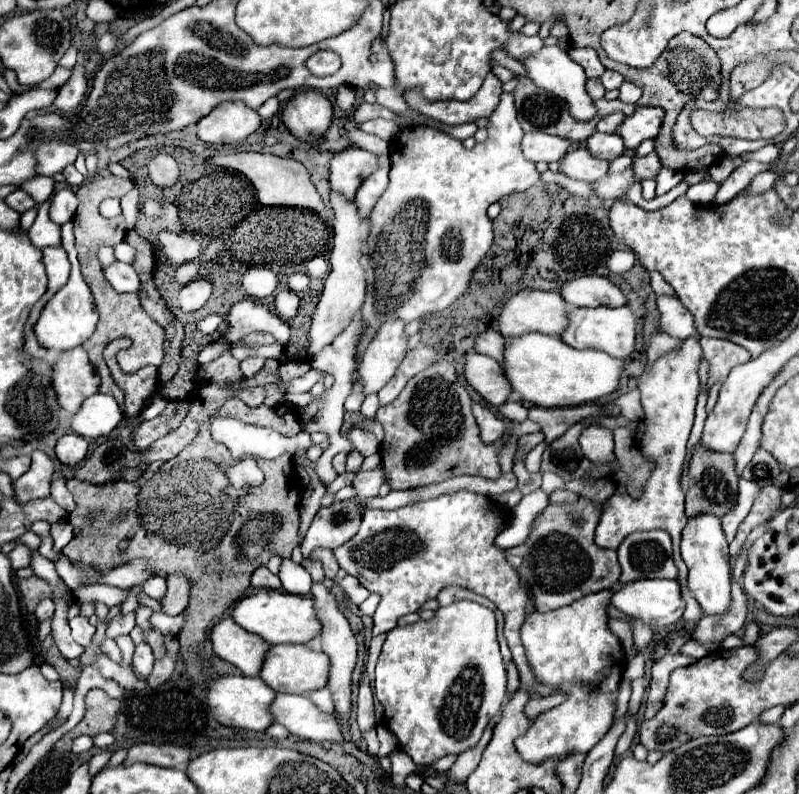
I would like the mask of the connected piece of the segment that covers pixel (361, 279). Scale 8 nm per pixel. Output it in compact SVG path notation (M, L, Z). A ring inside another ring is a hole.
M333 189L329 191L329 195L331 195L331 207L335 211L335 219L333 219L335 237L333 237L333 251L329 257L331 273L325 281L321 301L313 313L313 323L309 333L311 357L318 355L325 345L329 345L341 331L347 329L349 321L357 315L357 311L363 307L365 301L365 269L361 265L361 255L369 235L369 223L359 215L355 201L347 201L343 195L337 195L337 191Z

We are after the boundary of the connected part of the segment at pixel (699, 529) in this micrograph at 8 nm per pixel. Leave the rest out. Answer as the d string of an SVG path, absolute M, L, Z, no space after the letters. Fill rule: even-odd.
M697 515L687 521L681 539L681 555L689 567L687 587L701 605L705 615L723 615L731 605L731 565L729 543L721 529L721 519L715 515Z

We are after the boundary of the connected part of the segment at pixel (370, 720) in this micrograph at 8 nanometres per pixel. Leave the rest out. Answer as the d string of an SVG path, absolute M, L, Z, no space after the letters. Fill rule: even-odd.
M361 677L359 693L357 693L357 723L361 733L367 733L375 727L375 707L373 707L373 693L369 687L367 677Z

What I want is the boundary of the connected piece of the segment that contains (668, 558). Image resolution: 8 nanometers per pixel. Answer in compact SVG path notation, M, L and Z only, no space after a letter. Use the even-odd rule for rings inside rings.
M653 529L629 535L619 551L619 583L637 579L677 579L677 567L671 555L671 537L667 531Z

